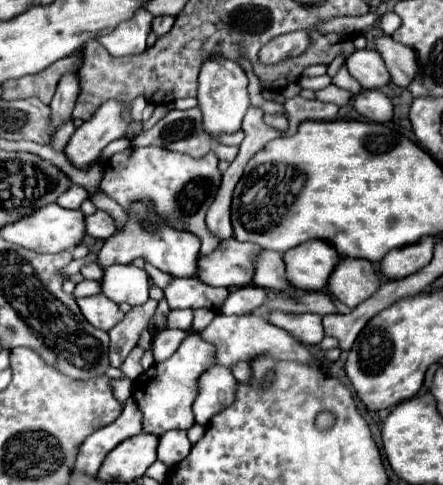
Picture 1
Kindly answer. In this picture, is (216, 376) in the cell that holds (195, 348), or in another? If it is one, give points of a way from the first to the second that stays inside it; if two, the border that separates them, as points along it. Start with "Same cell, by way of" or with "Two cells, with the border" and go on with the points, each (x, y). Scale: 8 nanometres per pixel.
Two cells, with the border (196, 422), (192, 406), (198, 395), (199, 377), (208, 368), (216, 364)

